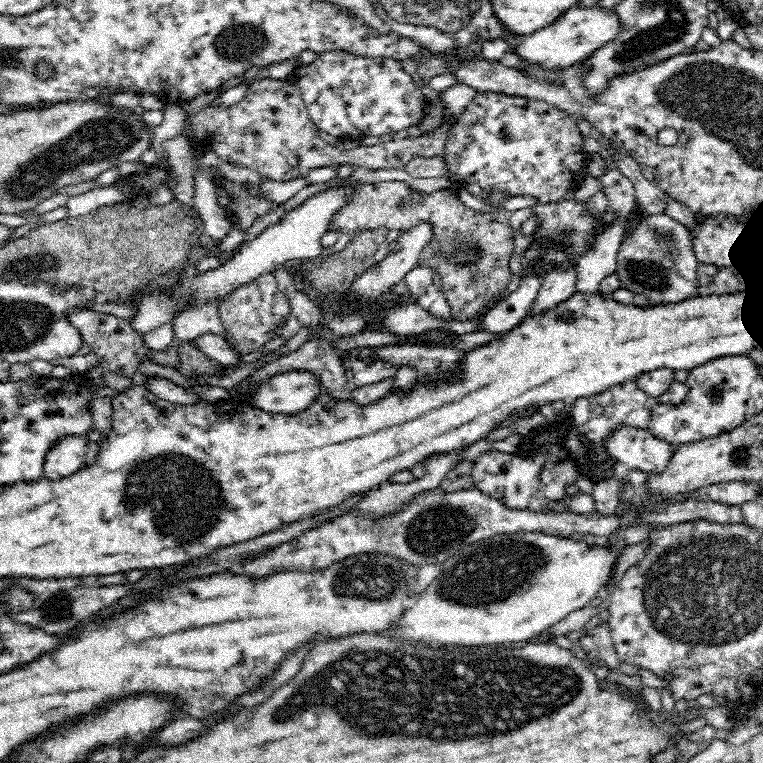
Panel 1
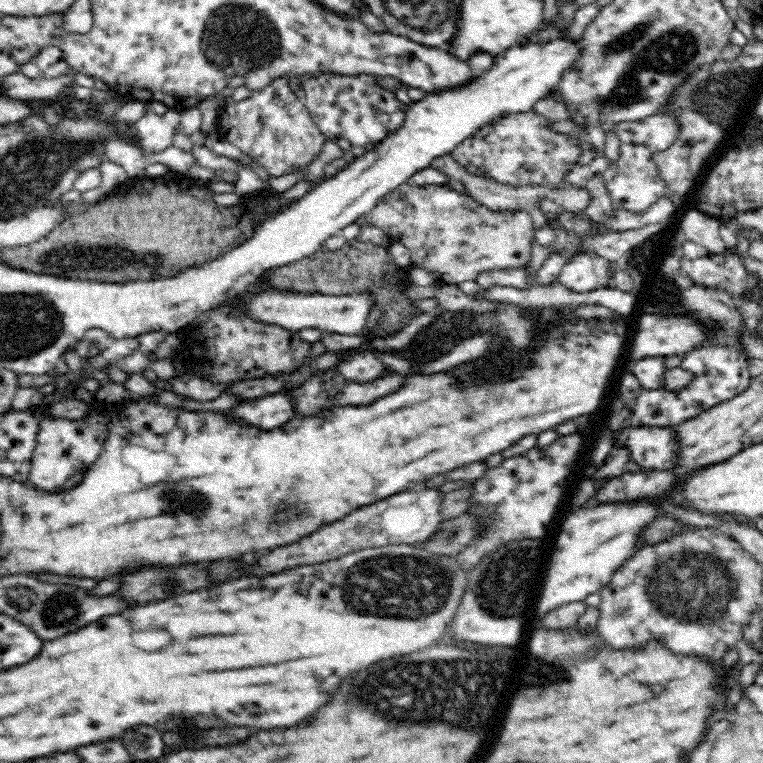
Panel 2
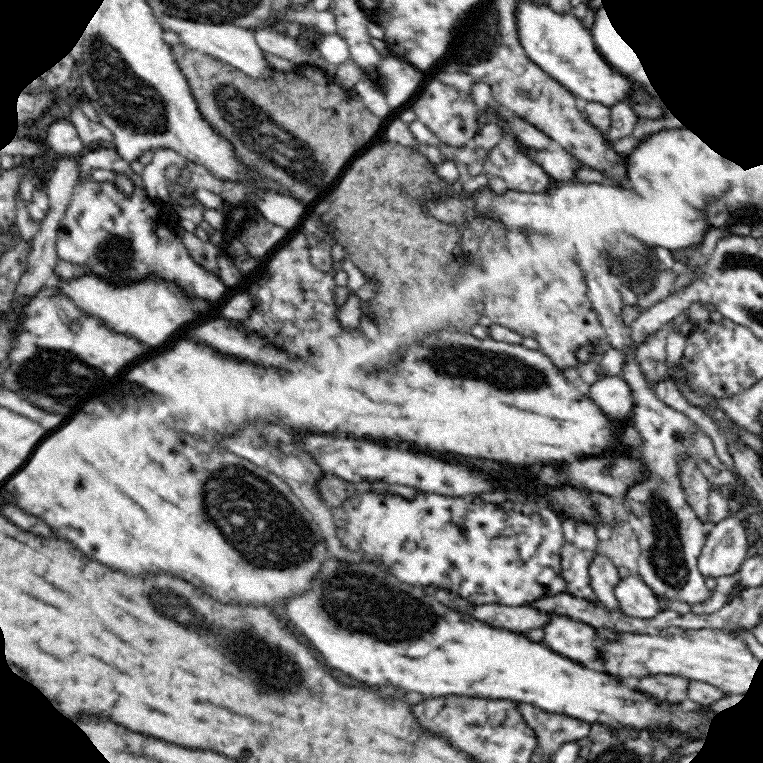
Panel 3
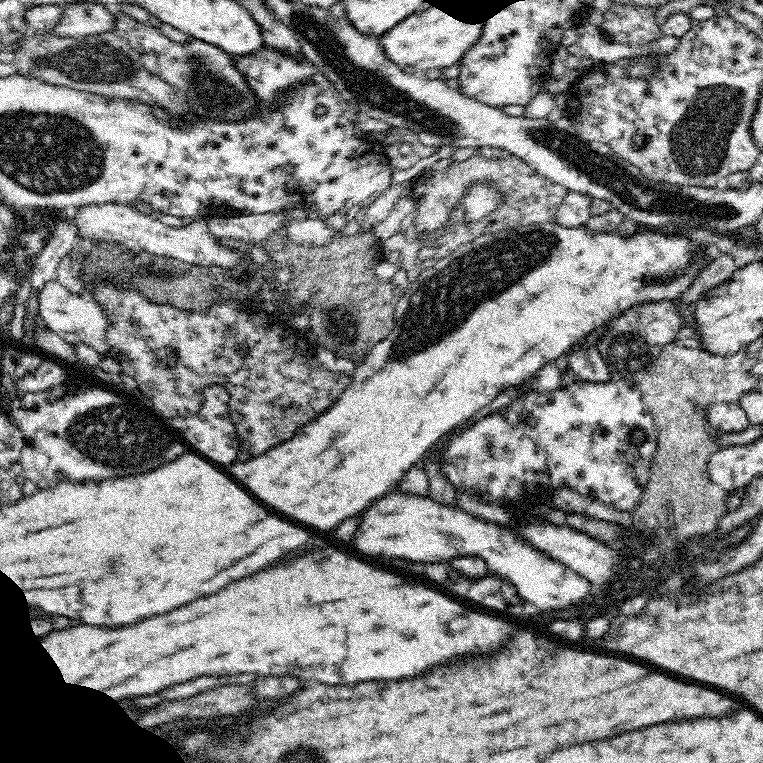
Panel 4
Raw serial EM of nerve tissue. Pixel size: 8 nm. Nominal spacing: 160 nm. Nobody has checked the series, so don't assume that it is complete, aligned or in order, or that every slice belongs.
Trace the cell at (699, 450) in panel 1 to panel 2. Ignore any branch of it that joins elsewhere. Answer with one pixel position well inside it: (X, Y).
(755, 415)

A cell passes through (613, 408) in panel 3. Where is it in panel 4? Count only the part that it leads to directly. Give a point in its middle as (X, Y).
(576, 210)

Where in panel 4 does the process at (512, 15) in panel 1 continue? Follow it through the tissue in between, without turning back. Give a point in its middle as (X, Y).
(440, 36)

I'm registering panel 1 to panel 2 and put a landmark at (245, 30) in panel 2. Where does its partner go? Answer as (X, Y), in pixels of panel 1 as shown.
(241, 36)

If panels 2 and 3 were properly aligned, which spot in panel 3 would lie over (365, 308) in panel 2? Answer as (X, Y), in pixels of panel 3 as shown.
(396, 296)

